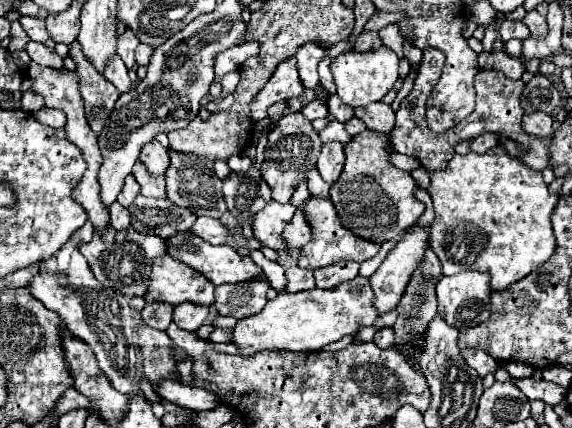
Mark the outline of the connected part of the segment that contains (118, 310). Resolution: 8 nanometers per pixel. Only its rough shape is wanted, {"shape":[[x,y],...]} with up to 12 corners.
{"shape":[[92,223],[28,282],[132,394],[140,312],[78,252]]}

